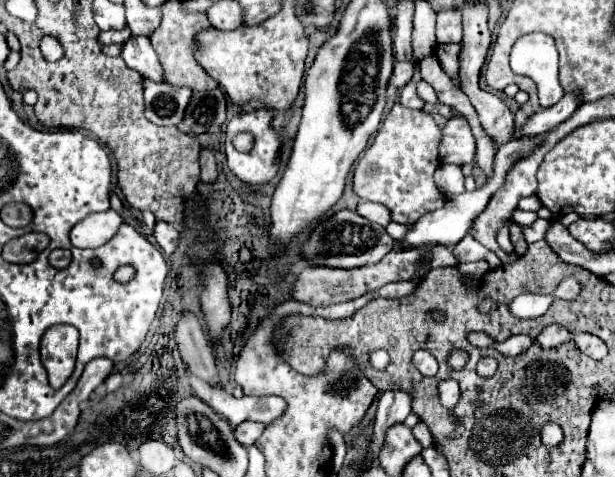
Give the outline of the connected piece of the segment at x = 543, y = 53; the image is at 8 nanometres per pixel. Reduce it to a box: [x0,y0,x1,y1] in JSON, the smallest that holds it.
[510,32,564,108]

